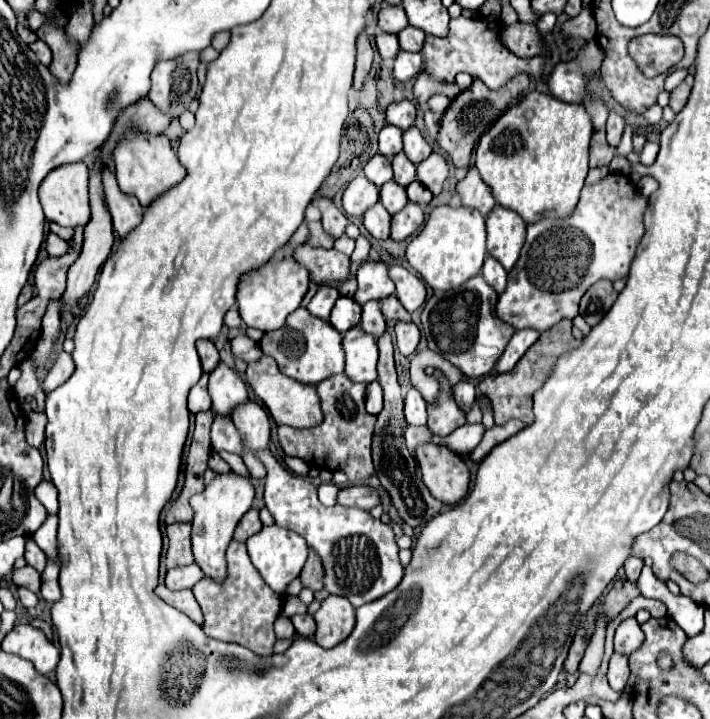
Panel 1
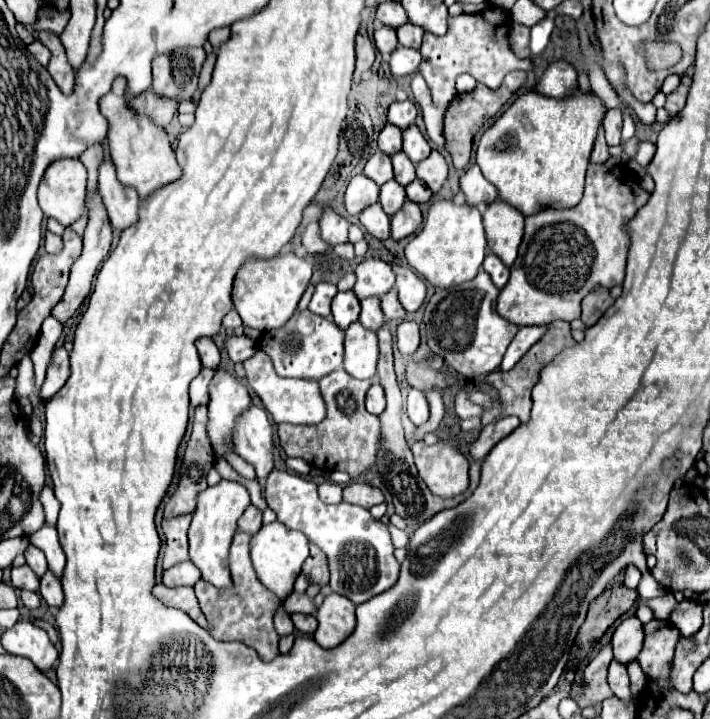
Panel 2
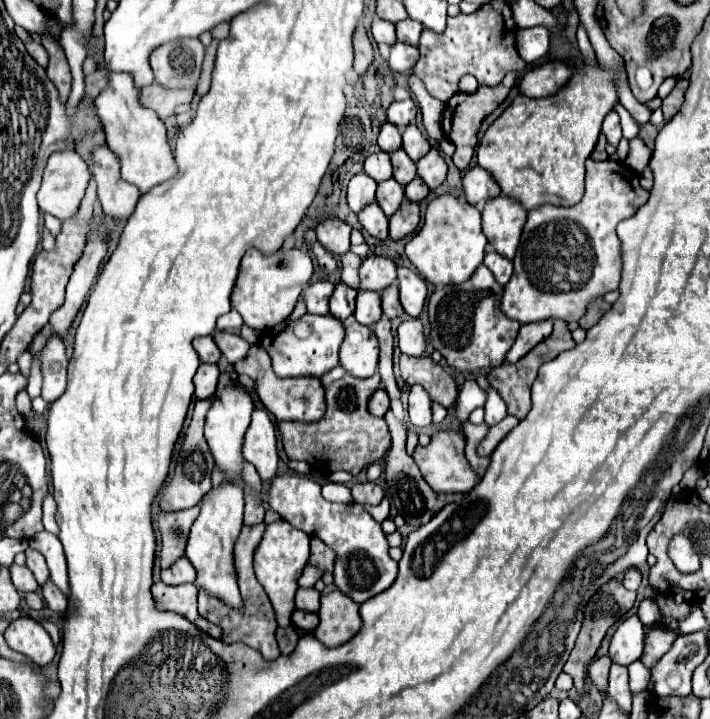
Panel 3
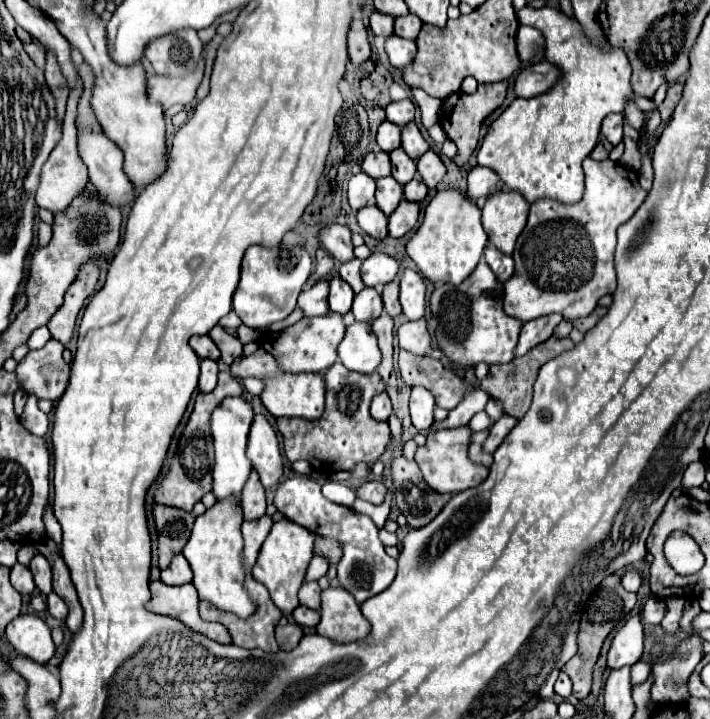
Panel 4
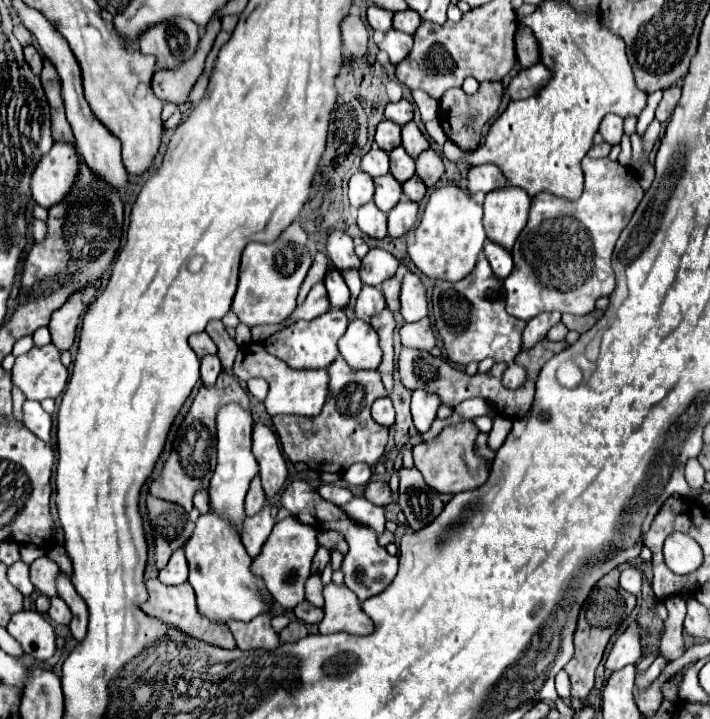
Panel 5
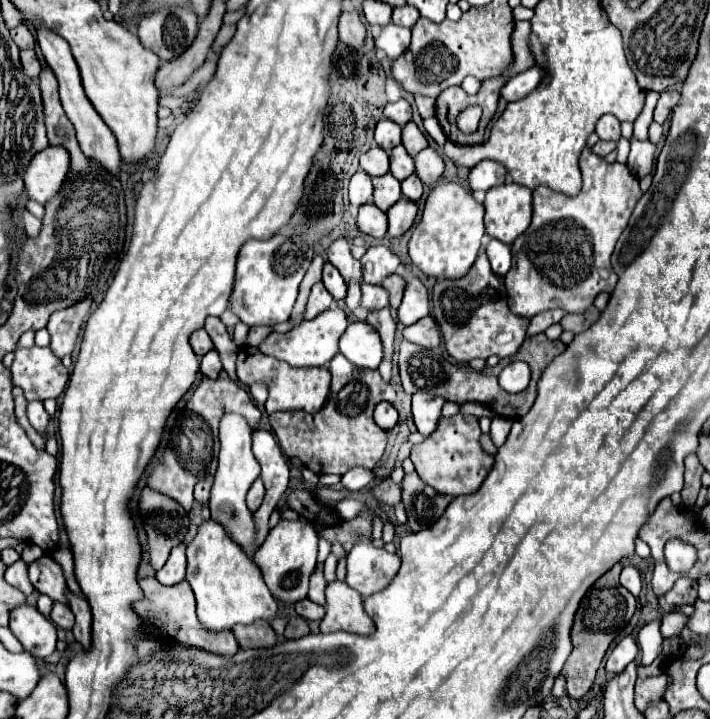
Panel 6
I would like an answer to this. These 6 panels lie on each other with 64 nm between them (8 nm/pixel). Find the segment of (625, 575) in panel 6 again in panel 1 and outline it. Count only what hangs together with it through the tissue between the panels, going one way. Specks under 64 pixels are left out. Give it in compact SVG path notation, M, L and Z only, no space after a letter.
M628 558L626 560L626 564L624 564L624 568L626 568L626 580L630 580L630 582L636 582L638 580L638 576L640 576L640 570L642 570L642 566L644 566L644 562L640 560L640 558Z

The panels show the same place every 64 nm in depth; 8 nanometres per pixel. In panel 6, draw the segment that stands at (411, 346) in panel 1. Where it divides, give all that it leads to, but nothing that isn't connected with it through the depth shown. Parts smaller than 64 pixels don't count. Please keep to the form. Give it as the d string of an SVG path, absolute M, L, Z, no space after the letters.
M426 316L426 318L418 320L416 324L404 328L404 338L422 348L438 348L442 334L440 334L436 320L432 316Z

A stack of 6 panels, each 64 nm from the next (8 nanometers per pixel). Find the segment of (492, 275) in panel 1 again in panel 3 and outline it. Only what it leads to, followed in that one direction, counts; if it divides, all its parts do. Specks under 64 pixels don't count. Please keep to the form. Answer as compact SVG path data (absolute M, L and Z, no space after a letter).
M488 250L488 252L486 252L486 256L484 256L484 264L490 268L490 272L494 274L496 282L502 284L502 286L510 280L510 276L512 276L512 272L514 272L512 260L500 256L500 254L494 252L494 250Z

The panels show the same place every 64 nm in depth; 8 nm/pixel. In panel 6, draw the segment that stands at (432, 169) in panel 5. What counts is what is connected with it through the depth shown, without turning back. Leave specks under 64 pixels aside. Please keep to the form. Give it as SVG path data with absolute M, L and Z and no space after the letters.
M424 148L422 152L418 152L418 156L414 158L414 162L416 162L416 176L424 182L424 184L428 184L428 186L432 186L432 184L436 184L436 180L442 176L442 172L444 172L444 162L442 162L442 156L434 150L434 148Z

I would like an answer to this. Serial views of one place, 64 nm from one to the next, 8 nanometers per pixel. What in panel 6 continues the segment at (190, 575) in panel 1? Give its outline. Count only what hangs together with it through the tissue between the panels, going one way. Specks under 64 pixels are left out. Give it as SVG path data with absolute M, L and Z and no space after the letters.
M178 544L176 548L172 548L164 568L156 572L156 580L164 586L174 586L182 582L184 576L186 576L186 544Z

